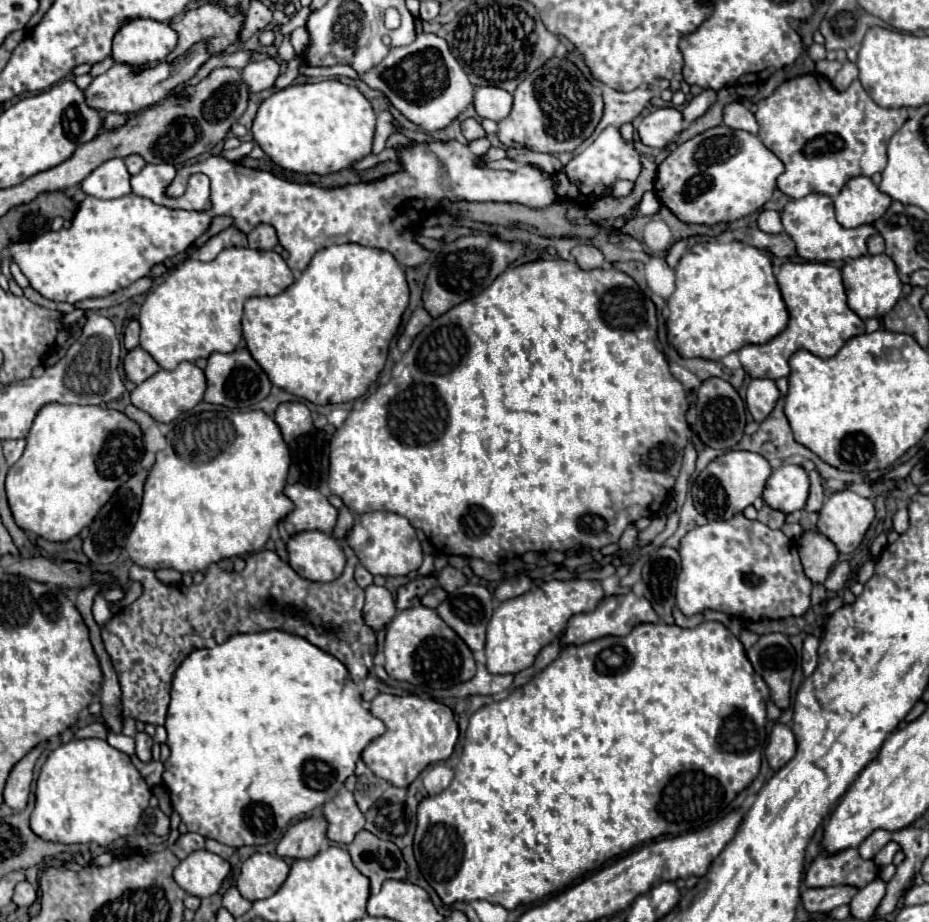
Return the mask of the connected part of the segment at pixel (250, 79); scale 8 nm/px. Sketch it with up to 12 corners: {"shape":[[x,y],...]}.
{"shape":[[274,58],[250,62],[242,78],[252,92],[272,88],[280,76]]}

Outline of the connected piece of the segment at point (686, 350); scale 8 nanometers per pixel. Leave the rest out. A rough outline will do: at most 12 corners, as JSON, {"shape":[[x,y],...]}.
{"shape":[[702,242],[676,266],[668,342],[722,360],[788,310],[766,252]]}

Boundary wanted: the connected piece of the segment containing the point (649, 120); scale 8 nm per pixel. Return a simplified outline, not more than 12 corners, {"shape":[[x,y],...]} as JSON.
{"shape":[[674,108],[650,112],[638,126],[642,144],[666,148],[682,132]]}

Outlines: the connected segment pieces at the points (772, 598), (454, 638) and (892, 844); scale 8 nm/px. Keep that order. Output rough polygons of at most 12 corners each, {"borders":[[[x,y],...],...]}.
{"borders":[[[742,514],[680,542],[676,606],[804,616],[798,544]],[[416,606],[386,628],[386,672],[450,688],[474,676],[470,648]],[[890,841],[873,858],[877,866],[892,863],[901,849],[895,841]]]}

